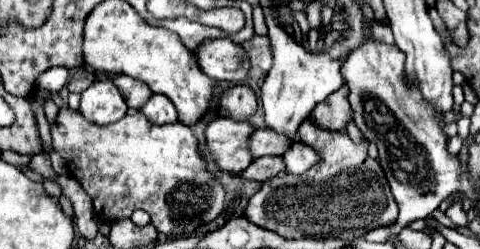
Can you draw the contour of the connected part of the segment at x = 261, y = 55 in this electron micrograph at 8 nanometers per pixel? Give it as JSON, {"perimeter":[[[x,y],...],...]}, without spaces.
{"perimeter":[[[253,35],[253,39],[243,43],[243,49],[247,51],[249,63],[255,69],[255,79],[263,81],[267,71],[269,71],[269,67],[271,67],[271,59],[273,59],[269,39],[261,37],[261,35]]]}

